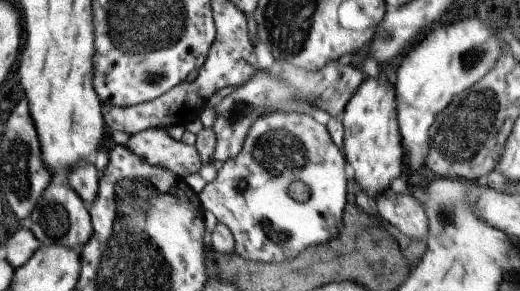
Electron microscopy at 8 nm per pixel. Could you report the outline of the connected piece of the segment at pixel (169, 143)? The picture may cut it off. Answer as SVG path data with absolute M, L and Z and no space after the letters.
M149 128L129 137L127 147L144 160L156 166L166 167L186 179L205 163L196 145L175 141L167 128Z

